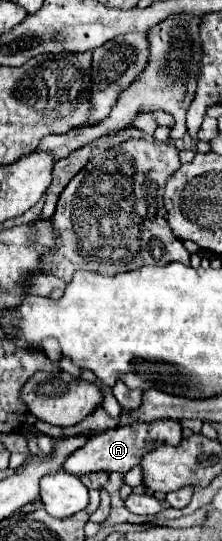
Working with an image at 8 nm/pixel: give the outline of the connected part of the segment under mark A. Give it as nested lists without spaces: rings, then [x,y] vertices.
[[[164,419],[164,421],[152,421],[152,423],[138,423],[134,421],[132,425],[108,429],[94,433],[92,439],[86,441],[84,447],[80,447],[68,461],[64,463],[64,471],[74,473],[74,475],[84,475],[84,473],[94,473],[94,471],[116,471],[116,473],[126,473],[132,467],[140,465],[140,459],[150,453],[152,449],[158,449],[160,445],[180,445],[182,441],[182,427],[178,421]]]

